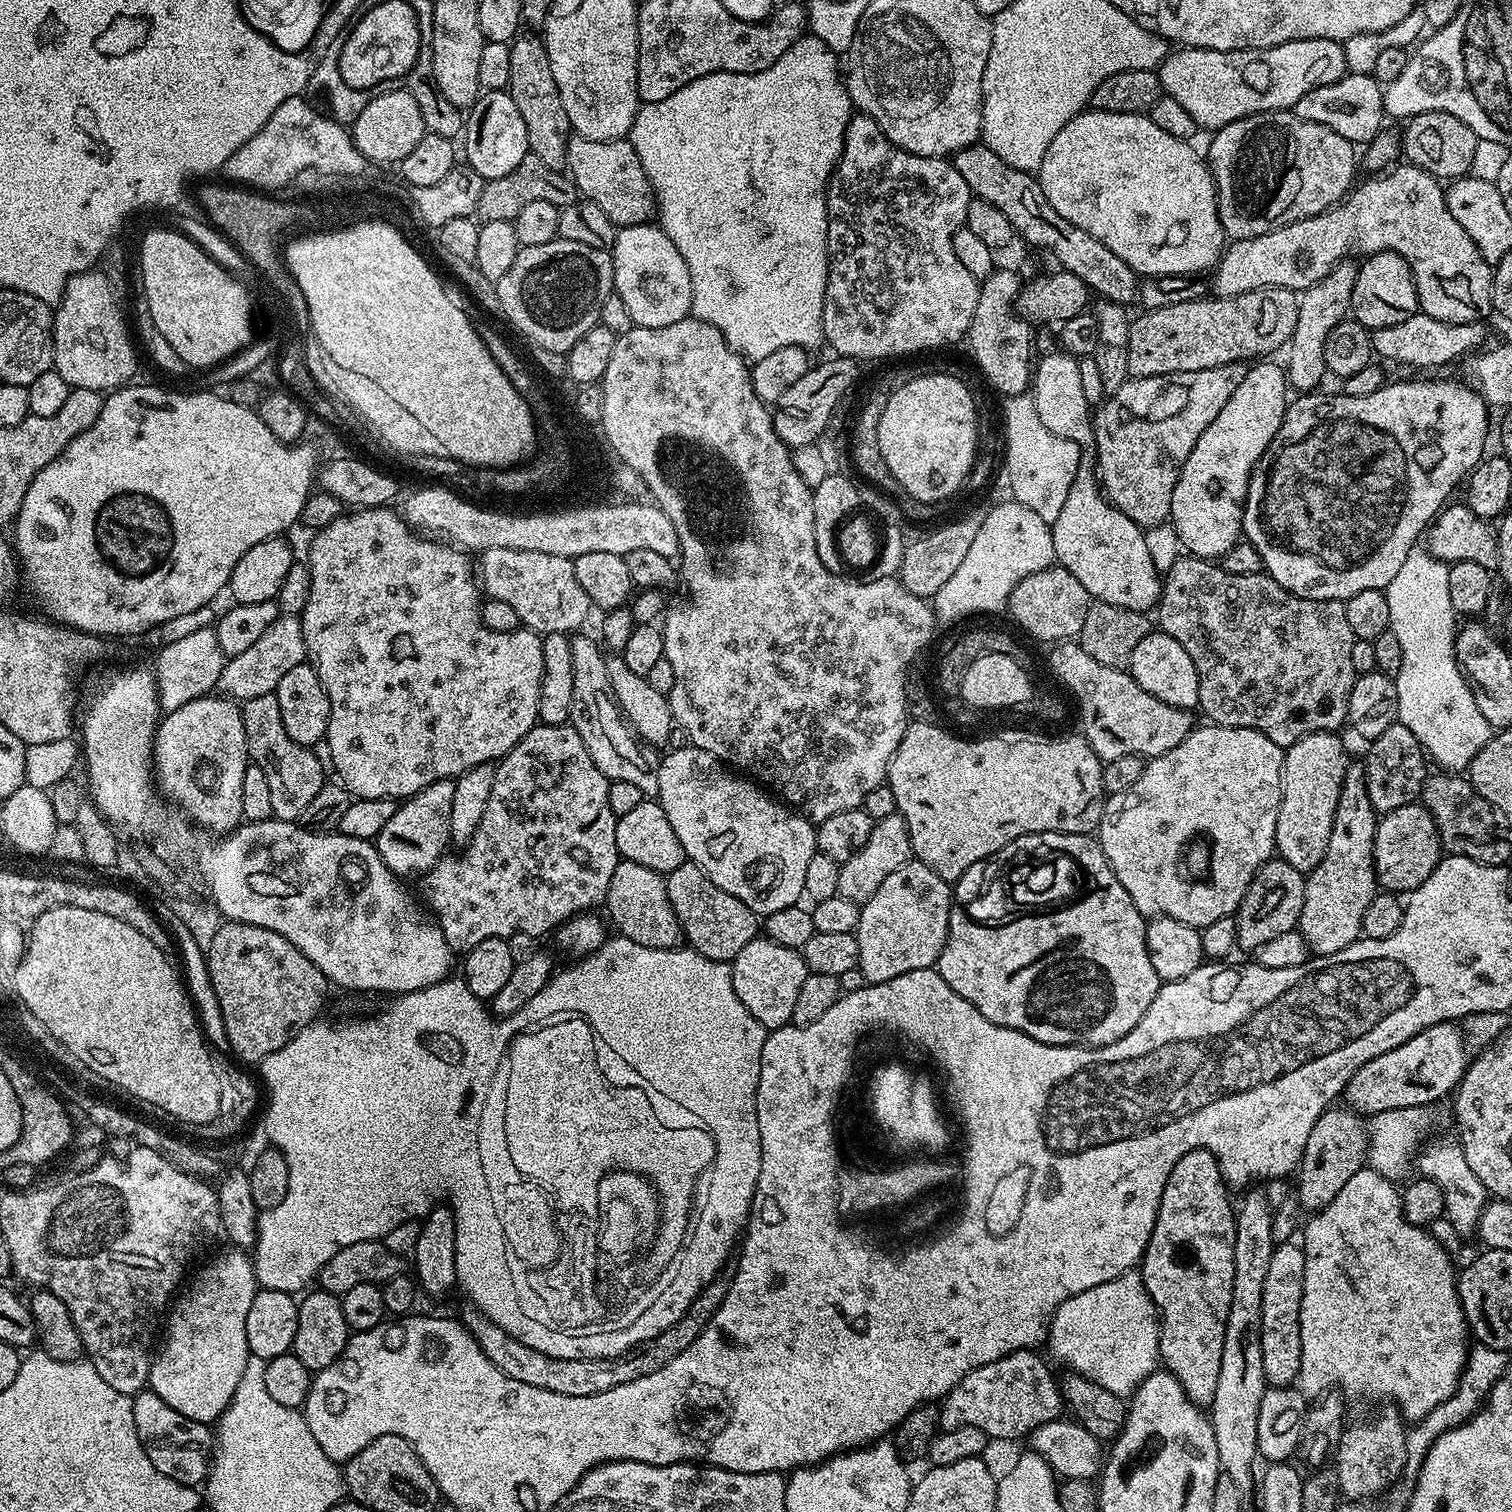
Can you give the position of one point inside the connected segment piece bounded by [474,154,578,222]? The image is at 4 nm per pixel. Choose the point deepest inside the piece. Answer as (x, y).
(531, 181)

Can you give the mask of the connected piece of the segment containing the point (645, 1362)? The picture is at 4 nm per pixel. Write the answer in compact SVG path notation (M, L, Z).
M721 1274L715 1276L713 1280L703 1288L690 1302L690 1310L674 1326L662 1330L654 1340L647 1340L641 1344L635 1344L630 1350L626 1350L617 1356L603 1356L602 1358L592 1358L590 1361L551 1361L537 1360L536 1353L530 1346L525 1344L517 1345L515 1338L508 1336L502 1326L494 1323L489 1316L484 1315L479 1308L468 1306L458 1319L465 1328L471 1332L478 1342L482 1354L502 1370L502 1374L510 1374L514 1382L526 1382L526 1386L538 1386L542 1390L554 1390L554 1394L570 1394L571 1396L589 1396L610 1390L614 1386L626 1386L626 1382L634 1382L634 1378L642 1378L646 1374L654 1374L654 1370L662 1370L666 1362L671 1362L673 1358L678 1358L702 1330L706 1330L706 1322L714 1318L718 1306L722 1306L722 1298L726 1298L726 1290L730 1290L732 1285L731 1275Z

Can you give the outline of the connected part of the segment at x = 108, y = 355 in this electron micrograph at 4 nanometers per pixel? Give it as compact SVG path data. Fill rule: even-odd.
M89 270L70 276L64 287L64 297L55 305L52 318L52 359L54 370L66 378L72 388L89 388L101 394L125 387L136 372L136 352L124 325L124 316L116 305L118 296L112 291L103 271Z

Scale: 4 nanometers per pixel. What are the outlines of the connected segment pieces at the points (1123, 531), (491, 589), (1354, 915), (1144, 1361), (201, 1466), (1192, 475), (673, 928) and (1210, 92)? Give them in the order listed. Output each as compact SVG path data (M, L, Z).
M1096 443L1082 449L1079 458L1079 468L1075 472L1074 482L1071 483L1065 505L1062 506L1058 518L1050 526L1054 542L1055 561L1082 583L1097 603L1122 606L1135 612L1148 612L1159 603L1163 581L1153 558L1150 556L1149 544L1145 531L1126 514L1113 507L1101 490L1097 469Z
M486 549L478 556L478 580L488 596L493 596L502 602L507 602L509 606L514 606L514 611L518 613L521 625L537 634L575 633L579 629L576 627L588 616L588 608L590 609L588 595L586 590L582 590L582 586L578 586L578 578L574 574L572 560L566 557L532 553L530 550Z
M1349 763L1342 794L1338 794L1338 810L1334 810L1334 826L1330 830L1330 842L1326 842L1326 854L1322 862L1307 873L1304 882L1298 930L1308 943L1309 953L1316 956L1338 954L1338 950L1346 950L1346 946L1361 939L1362 914L1366 914L1366 906L1370 906L1378 891L1374 848L1377 821L1378 814L1366 790L1364 765Z
M1139 1271L1124 1272L1110 1282L1102 1282L1102 1286L1082 1290L1082 1294L1074 1294L1062 1302L1052 1315L1046 1348L1052 1351L1058 1363L1069 1364L1067 1367L1071 1371L1086 1377L1090 1382L1098 1382L1098 1386L1110 1390L1110 1394L1121 1398L1131 1397L1136 1387L1151 1372L1157 1371L1160 1358L1160 1318L1156 1303L1150 1298Z
M151 1390L137 1392L132 1397L134 1406L134 1430L138 1430L138 1438L142 1442L142 1450L146 1450L146 1458L158 1466L162 1475L174 1478L174 1482L182 1482L193 1486L203 1485L208 1475L210 1453L214 1447L214 1432L207 1424L199 1424L196 1420L186 1418L186 1414L178 1414L158 1394Z
M1264 358L1249 367L1246 378L1242 378L1242 383L1234 390L1234 394L1230 394L1226 406L1218 410L1218 418L1214 418L1214 422L1210 422L1210 426L1202 430L1202 438L1198 438L1194 450L1190 450L1190 458L1186 458L1182 466L1178 486L1174 486L1170 523L1175 528L1181 545L1191 555L1215 561L1224 557L1241 539L1243 503L1248 496L1248 480L1256 465L1261 463L1274 434L1278 434L1290 403L1290 385L1285 369L1281 365L1279 368L1274 361L1272 358Z
M621 859L620 863L614 866L614 878L610 878L607 908L610 924L612 919L615 931L630 938L630 942L651 948L681 947L680 923L674 914L674 906L670 906L665 873L650 870L650 866L638 866L638 862Z
M1332 39L1291 40L1273 48L1233 52L1187 46L1176 51L1160 63L1160 86L1186 109L1200 130L1215 130L1259 112L1295 109L1302 94L1340 80L1348 70L1343 45Z

